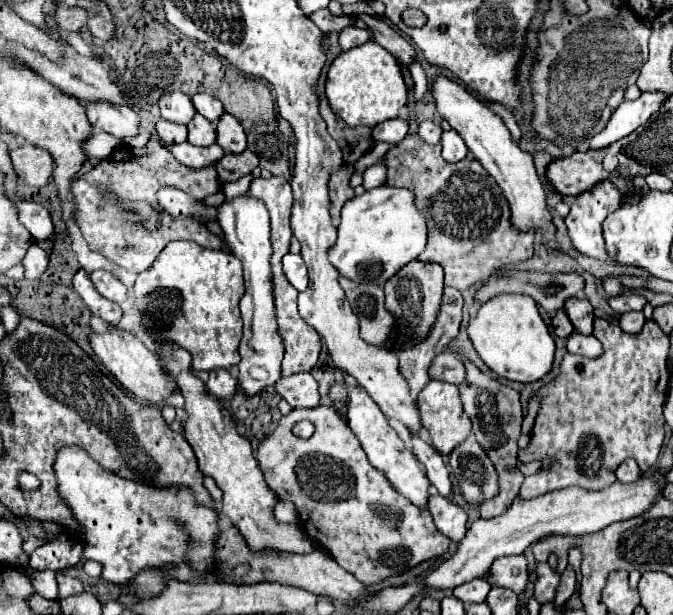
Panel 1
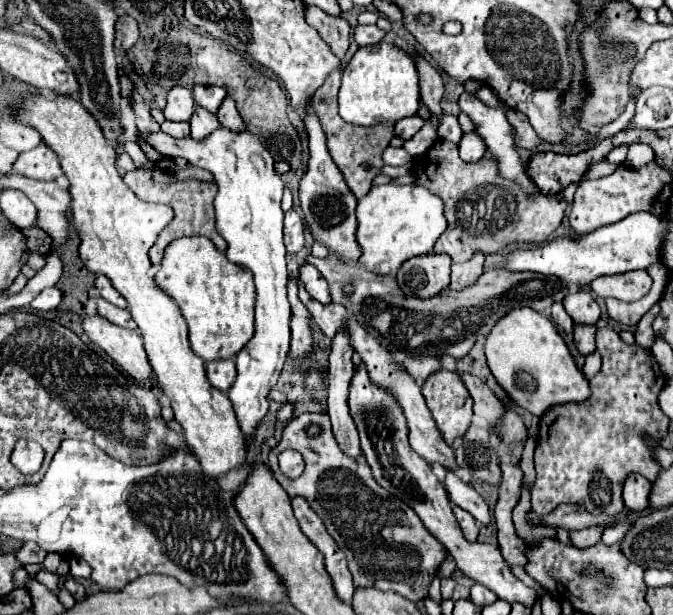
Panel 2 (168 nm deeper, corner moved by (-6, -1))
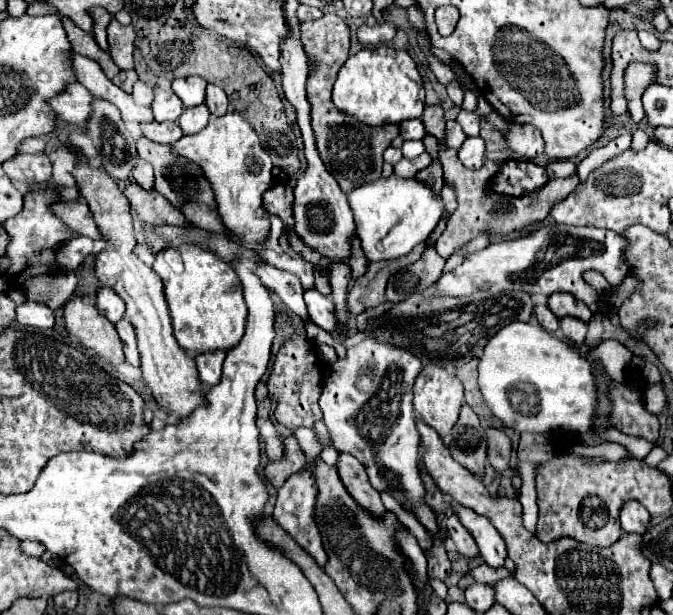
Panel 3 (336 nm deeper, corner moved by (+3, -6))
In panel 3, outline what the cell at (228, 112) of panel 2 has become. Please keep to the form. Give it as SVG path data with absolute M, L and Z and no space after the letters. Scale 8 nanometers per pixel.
M207 85L207 95L205 95L205 105L209 107L211 115L225 115L227 113L227 105L229 105L229 99L225 95L225 91L217 85Z

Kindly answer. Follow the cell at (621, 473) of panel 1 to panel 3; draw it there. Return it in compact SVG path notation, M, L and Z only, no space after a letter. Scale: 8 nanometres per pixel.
M629 501L627 507L621 509L621 515L619 515L619 521L621 521L621 529L625 533L639 533L643 535L649 527L649 521L651 521L651 515L645 507L641 507L641 503L637 501Z

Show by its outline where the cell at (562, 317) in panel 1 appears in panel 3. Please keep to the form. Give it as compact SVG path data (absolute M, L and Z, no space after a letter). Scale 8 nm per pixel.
M535 305L535 317L537 317L537 321L541 323L541 327L543 329L547 329L547 331L557 331L557 327L559 327L559 319L551 313L551 309L547 307L547 305Z

